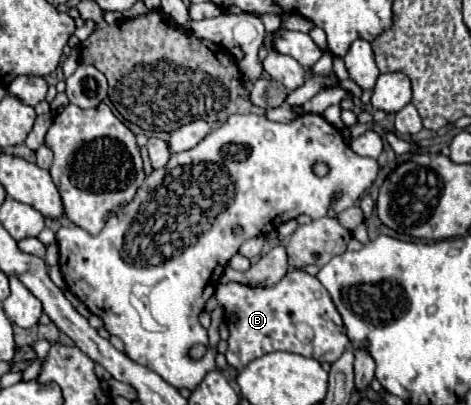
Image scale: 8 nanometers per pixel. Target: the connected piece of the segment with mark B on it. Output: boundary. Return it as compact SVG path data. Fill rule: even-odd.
M290 270L278 284L268 288L252 288L238 282L220 284L216 300L224 308L230 330L226 360L236 370L242 370L250 360L274 350L312 356L318 362L336 362L348 346L344 322L328 296L328 290L316 276L302 270ZM320 294L320 298L316 298Z

